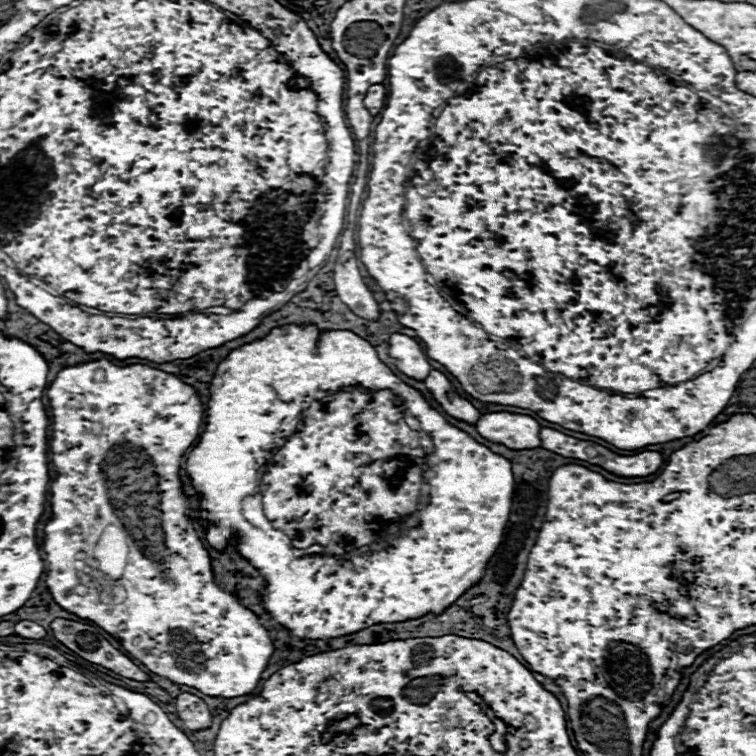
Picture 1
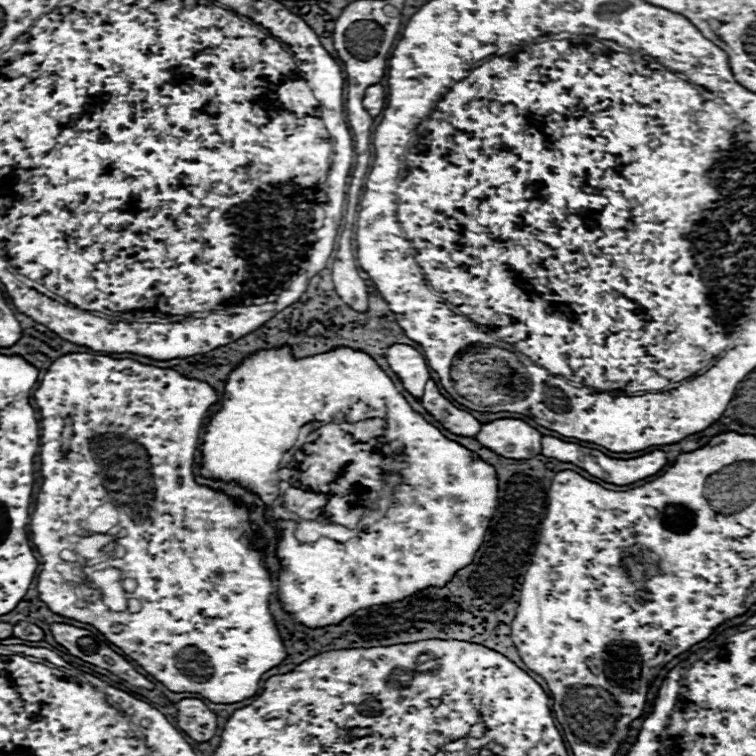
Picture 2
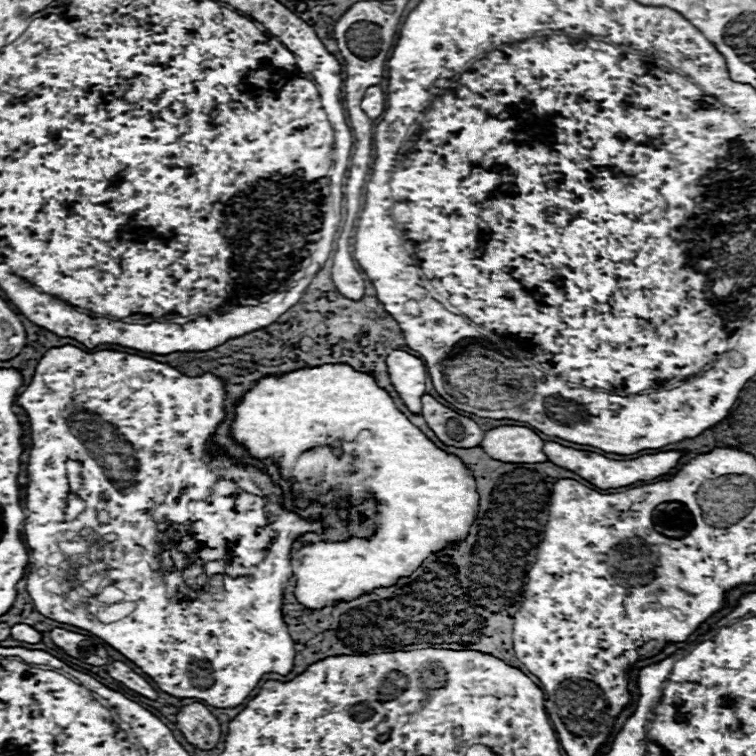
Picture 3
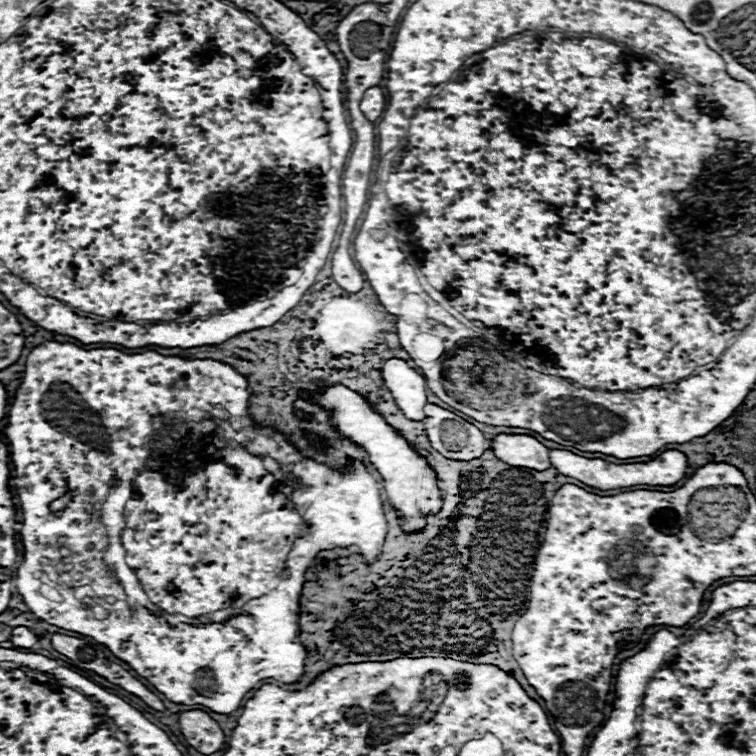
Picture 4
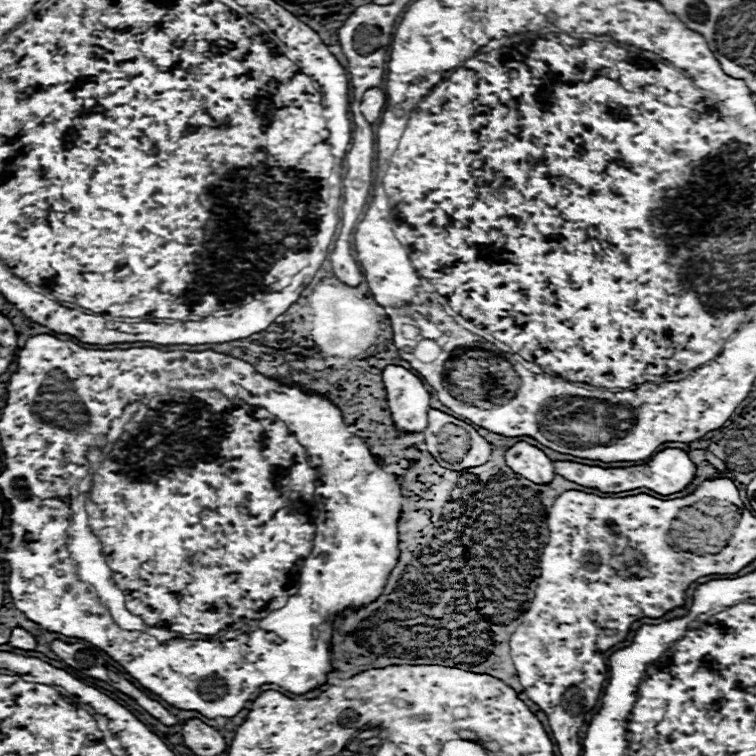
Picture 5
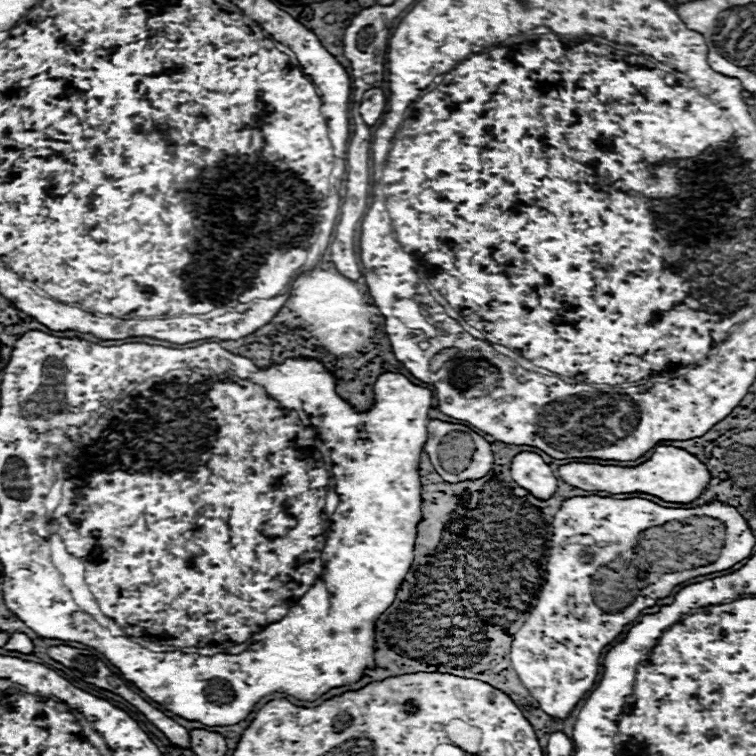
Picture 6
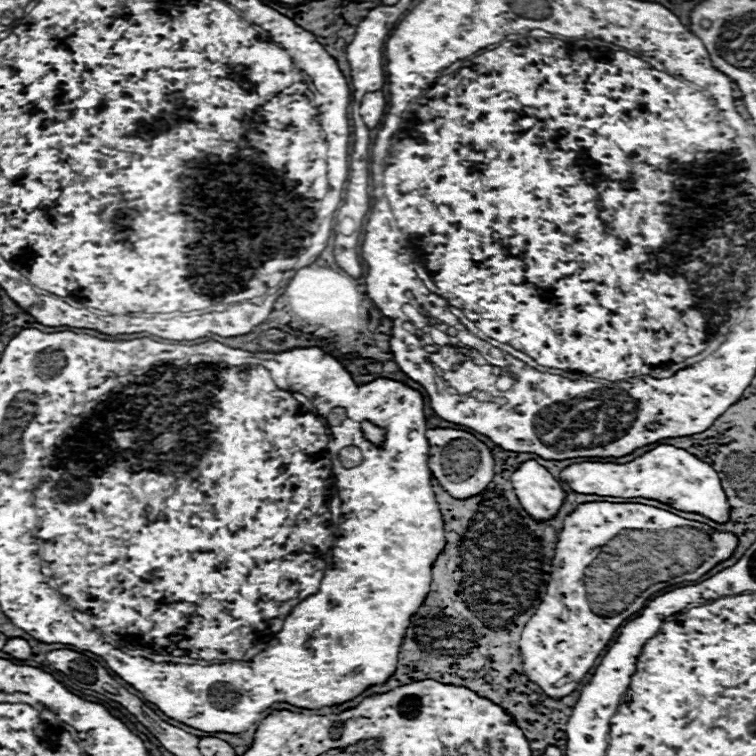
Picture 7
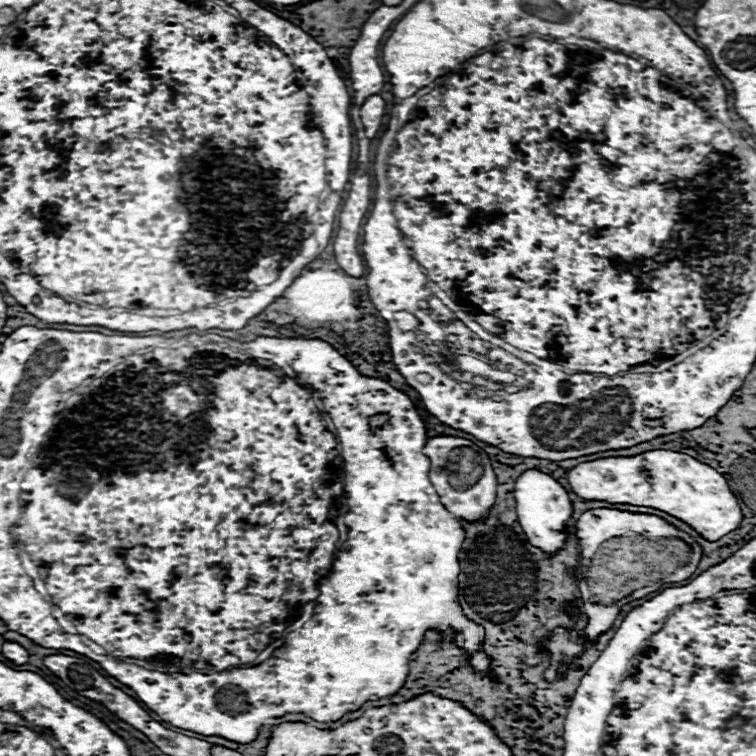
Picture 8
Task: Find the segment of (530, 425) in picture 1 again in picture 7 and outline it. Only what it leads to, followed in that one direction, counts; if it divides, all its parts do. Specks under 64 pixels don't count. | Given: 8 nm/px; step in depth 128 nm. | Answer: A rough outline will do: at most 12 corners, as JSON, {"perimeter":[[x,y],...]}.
{"perimeter":[[536,460],[512,474],[522,508],[552,520],[566,500],[560,482]]}

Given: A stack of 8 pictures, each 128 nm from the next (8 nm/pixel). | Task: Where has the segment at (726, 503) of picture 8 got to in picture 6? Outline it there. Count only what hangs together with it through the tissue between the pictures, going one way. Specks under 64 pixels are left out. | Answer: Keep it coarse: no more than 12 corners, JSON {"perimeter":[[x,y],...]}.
{"perimeter":[[656,446],[640,466],[570,462],[580,490],[644,492],[688,504],[712,476],[694,454]]}

